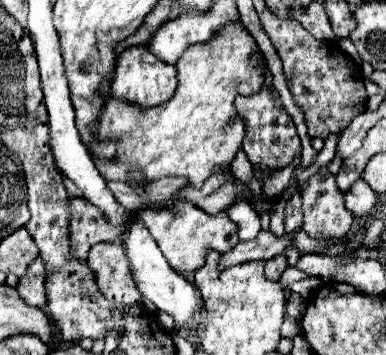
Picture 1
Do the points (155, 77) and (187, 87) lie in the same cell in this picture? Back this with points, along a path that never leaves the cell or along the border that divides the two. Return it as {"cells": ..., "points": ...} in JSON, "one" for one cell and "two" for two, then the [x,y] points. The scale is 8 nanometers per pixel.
{"cells":"two","points":[[110,96],[127,100],[142,108],[153,108],[158,107],[160,104],[165,104],[174,96],[178,86],[176,65]]}

